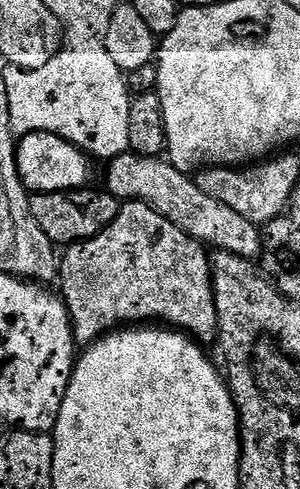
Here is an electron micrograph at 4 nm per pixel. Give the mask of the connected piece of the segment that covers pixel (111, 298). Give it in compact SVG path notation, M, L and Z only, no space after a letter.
M141 200L121 203L118 218L114 218L108 228L89 240L67 245L65 252L68 253L64 260L62 256L58 264L58 285L64 305L68 307L72 332L80 346L95 344L125 326L140 326L145 322L163 322L200 342L217 339L218 314L209 249L174 226L174 222L170 222L161 212L155 212L149 204Z

